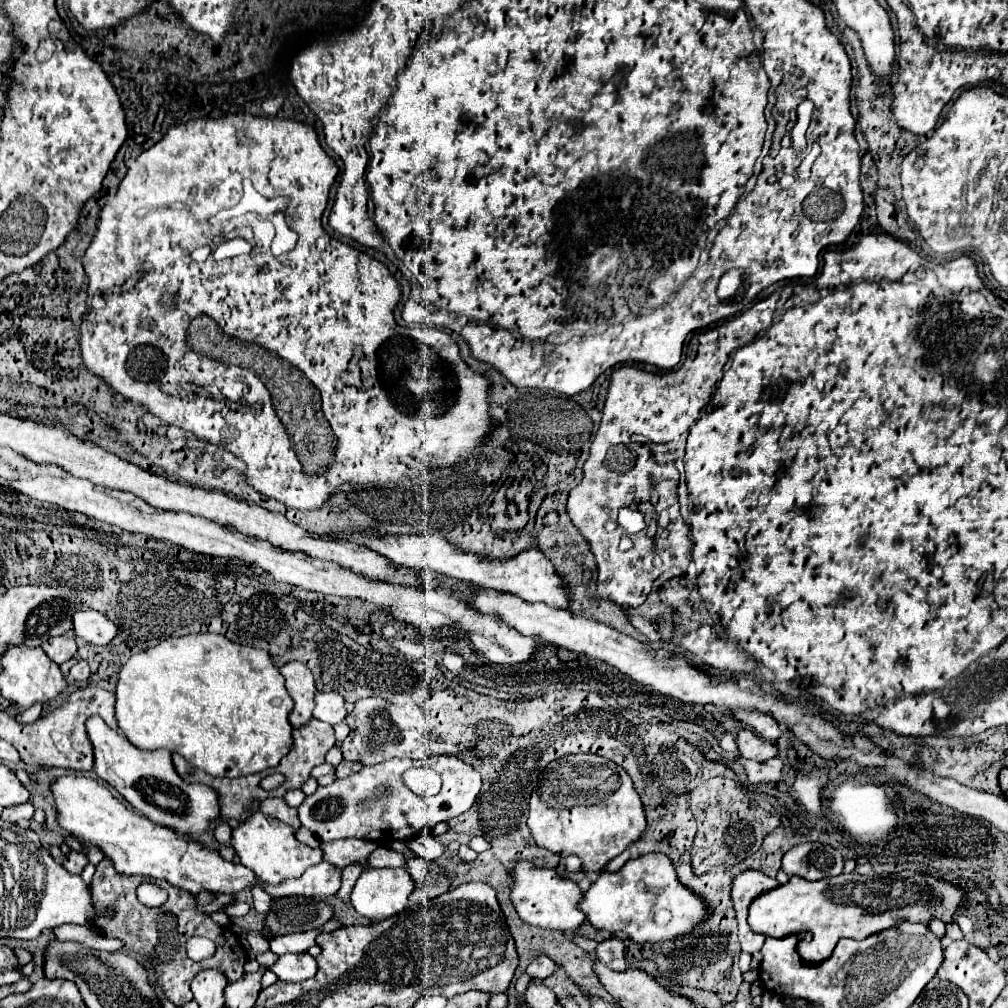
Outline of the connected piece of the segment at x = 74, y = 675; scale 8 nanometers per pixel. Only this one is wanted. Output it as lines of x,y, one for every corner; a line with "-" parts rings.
80,660
76,666
70,668
70,678
76,682
86,682
90,678
90,668
86,660

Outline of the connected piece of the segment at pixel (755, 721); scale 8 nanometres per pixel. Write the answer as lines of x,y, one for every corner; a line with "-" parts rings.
734,710
734,716
738,720
742,720
744,724
748,724
750,728
754,728
764,740
768,742
778,742
778,738
782,736
780,726
776,724
776,720
770,714
758,714
758,712
746,712
746,710

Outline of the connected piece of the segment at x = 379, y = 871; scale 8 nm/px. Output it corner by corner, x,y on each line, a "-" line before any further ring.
368,868
352,890
352,906
368,920
386,920
408,906
412,880
404,868

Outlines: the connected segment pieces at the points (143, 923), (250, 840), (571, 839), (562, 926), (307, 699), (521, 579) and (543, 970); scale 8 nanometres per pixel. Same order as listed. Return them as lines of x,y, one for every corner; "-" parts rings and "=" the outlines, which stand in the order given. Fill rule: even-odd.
102,860
96,866
96,874
92,878
90,890
92,890
92,904
96,908
94,926
108,938
118,938
124,942
124,952
146,958
154,968
156,984
162,988
166,998
174,1002
176,1006
184,1006
192,1000
190,982
192,978
208,968
220,970
228,982
236,982
244,976
244,964
246,964
246,950
240,944
238,936
230,928
218,926
206,912
200,912
194,904
194,896
190,892
184,892
180,888
172,888
170,884
164,884
164,880
152,880
152,884
164,888
168,892
168,900
158,908
144,906
136,896
136,886
142,882
150,882
144,876
120,876
114,872
112,864
108,860
-
108,910
112,916
108,916
-
192,936
206,936
212,942
216,942
214,956
192,962
186,954
186,940
=
254,812
246,820
246,824
232,830
232,844
244,866
254,870
264,882
276,884
276,886
288,878
300,878
304,870
324,860
324,852
320,848
310,848
298,842
294,838
292,828
288,828
288,824
280,824
278,820
266,818
260,812
=
570,754
570,756
564,756
564,758
558,758
554,762
550,762
542,774
542,780
540,784
532,790
532,796
530,796
530,808
528,808
528,828
532,830
532,836
536,840
536,844
540,848
546,848
550,852
556,852
556,854
576,854
580,860
582,860
582,870
588,872
588,870
594,870
594,872
600,872
604,868
604,864
608,860
612,860
614,856
618,856
622,850
626,850
628,844
632,844
634,840
638,840
646,828
646,818
644,818
644,810
642,810
642,802
640,802
640,796
636,794
634,786
632,786
632,780
630,776
626,774
626,770
614,762
610,762
608,758
604,756
598,756
598,754
=
520,862
514,868
512,902
520,918
528,924
550,928
550,930
560,930
564,934
578,934
580,926
586,920
584,912
580,910
582,898
584,898
584,892
580,890
580,886
568,878
558,876
554,870
532,868
528,862
=
290,662
280,668
282,676
286,678
286,688
294,700
294,710
290,714
292,728
302,728
312,720
314,710
314,696
316,696
316,682
312,672
300,664
=
352,534
352,536
342,536
350,542
358,542
362,546
368,546
386,558
390,558
396,564
410,566
416,570
434,570
458,580
470,580
474,584
482,584
486,588
502,590
502,592
512,592
528,602
546,602
556,608
566,608
568,606
568,596
562,590
562,580
554,572
554,566
544,558
544,554
536,548
530,546
526,552
520,552
516,558
506,560
506,562
488,562
484,556
468,554
456,550
448,540
444,540
438,534
424,534
424,536
390,536
390,538
374,538
372,534
-
428,564
428,566
422,566
=
540,956
540,958
532,960
530,966
526,968
526,972
528,972
534,980
544,980
544,978
548,978
554,970
556,970
556,964
554,964
548,956

